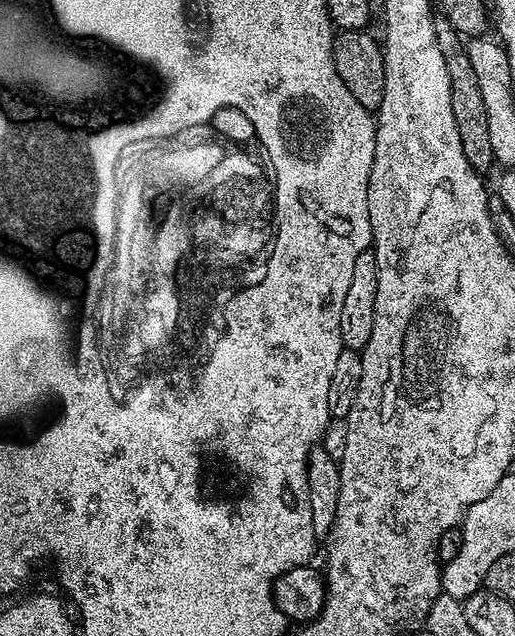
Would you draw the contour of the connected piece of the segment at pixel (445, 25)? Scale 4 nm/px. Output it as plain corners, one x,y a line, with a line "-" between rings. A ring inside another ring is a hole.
443,16
435,17
436,44
444,52
444,64
448,64
448,80
452,84
452,116
456,116
456,128
460,132
460,148
468,156
468,164
479,172
486,172
495,165
492,144
488,140
488,114
484,112
484,96
480,84
476,81
476,72
472,72
472,60
468,60
466,42
456,27

